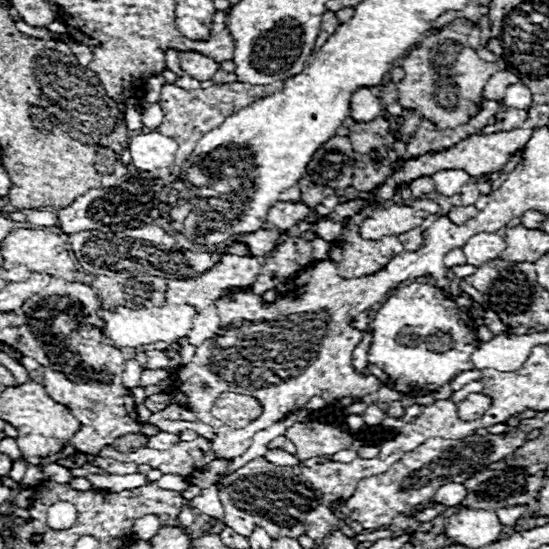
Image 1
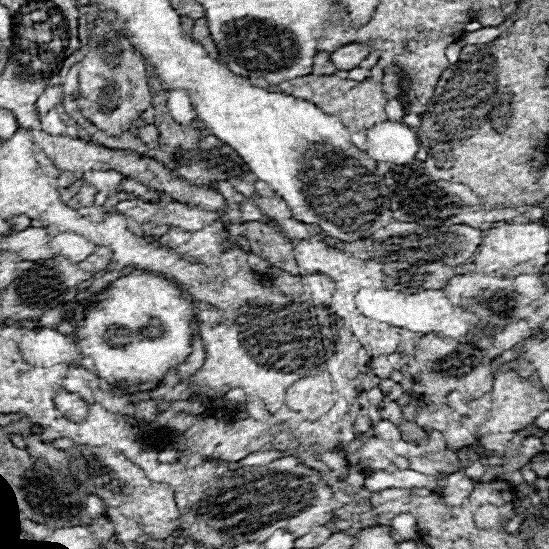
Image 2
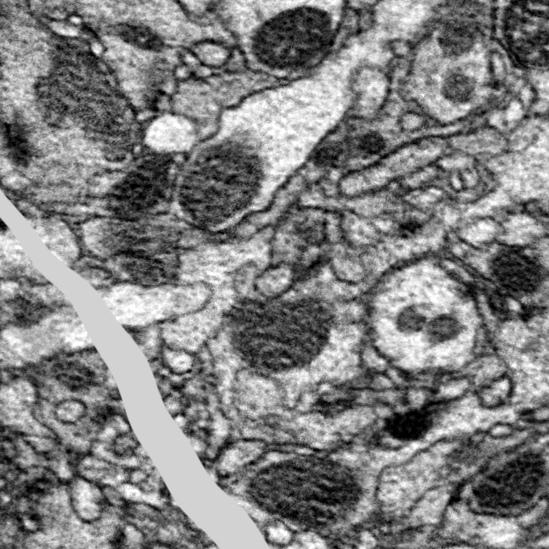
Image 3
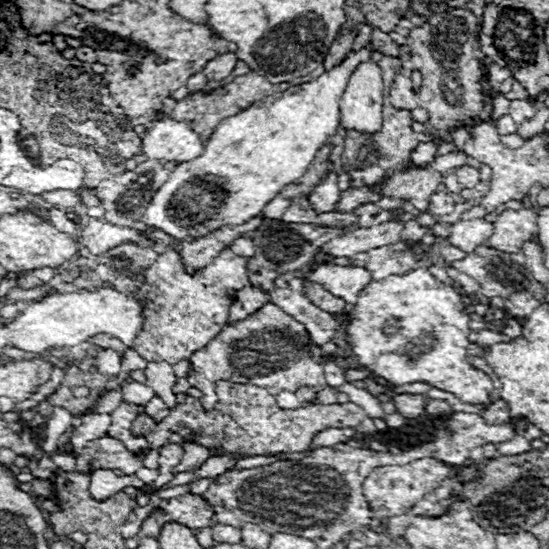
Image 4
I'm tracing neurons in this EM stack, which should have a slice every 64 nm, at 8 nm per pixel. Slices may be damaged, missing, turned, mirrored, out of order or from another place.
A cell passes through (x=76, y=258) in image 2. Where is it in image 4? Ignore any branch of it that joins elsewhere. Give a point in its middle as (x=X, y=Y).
(x=467, y=235)

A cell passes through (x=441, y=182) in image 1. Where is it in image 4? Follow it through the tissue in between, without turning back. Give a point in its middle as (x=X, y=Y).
(x=452, y=161)

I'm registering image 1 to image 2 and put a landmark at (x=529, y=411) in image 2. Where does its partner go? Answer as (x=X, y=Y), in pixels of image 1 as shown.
(x=9, y=414)

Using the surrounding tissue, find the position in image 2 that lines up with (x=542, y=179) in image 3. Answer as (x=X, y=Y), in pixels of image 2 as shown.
(x=16, y=194)

